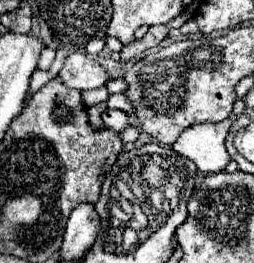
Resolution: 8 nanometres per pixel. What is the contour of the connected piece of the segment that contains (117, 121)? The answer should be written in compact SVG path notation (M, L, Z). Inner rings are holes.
M106 109L101 117L105 126L107 126L107 130L120 133L128 126L128 116L124 111Z

